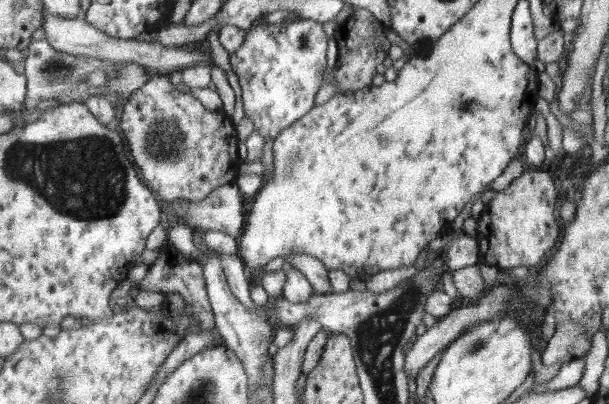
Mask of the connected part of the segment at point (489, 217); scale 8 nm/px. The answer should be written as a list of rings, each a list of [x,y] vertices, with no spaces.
[[[523,165],[521,174],[513,178],[505,190],[495,192],[477,219],[475,237],[478,239],[481,261],[500,269],[539,264],[559,236],[553,208],[555,184],[551,176],[539,168]]]

